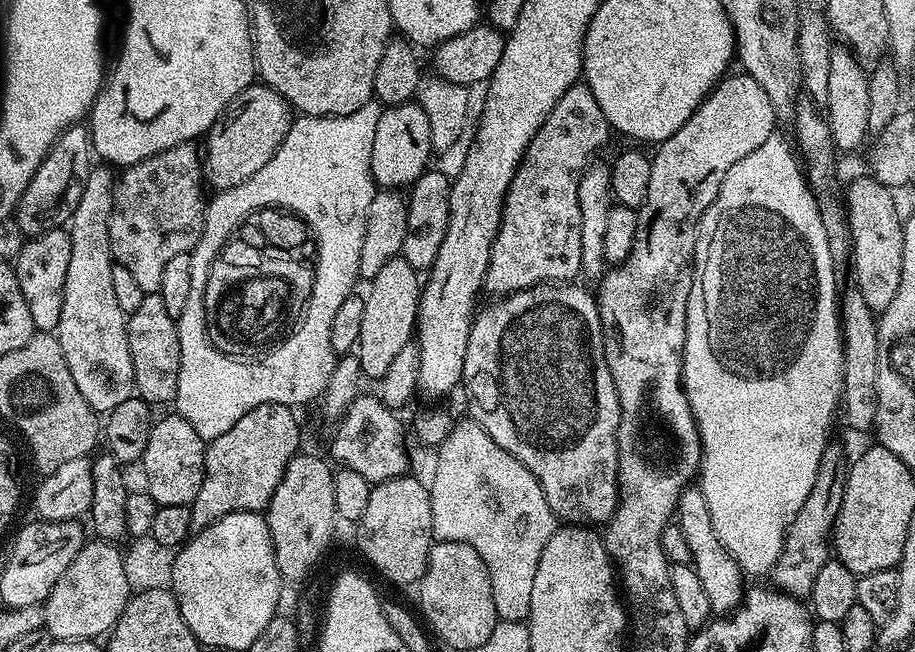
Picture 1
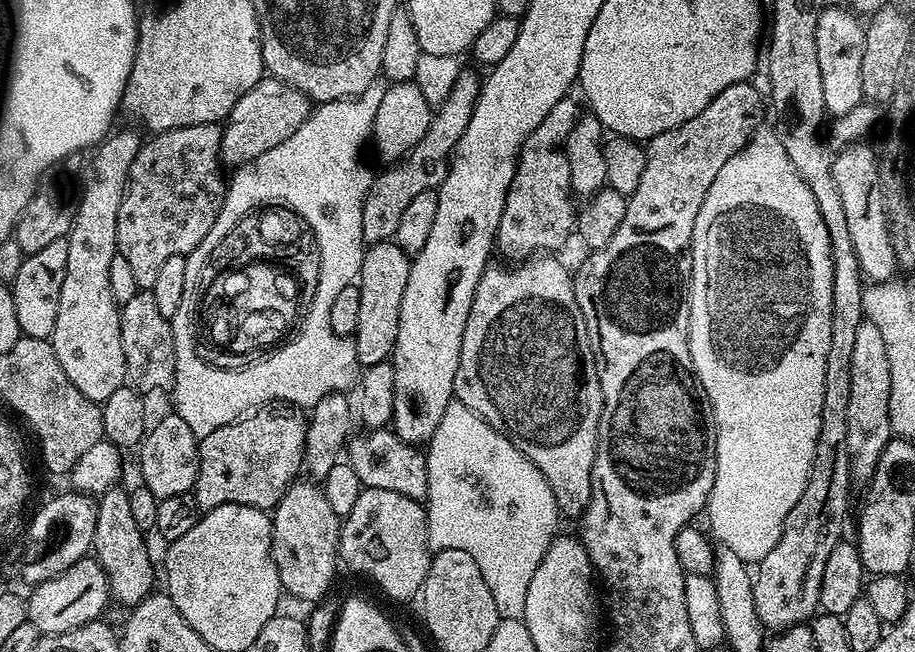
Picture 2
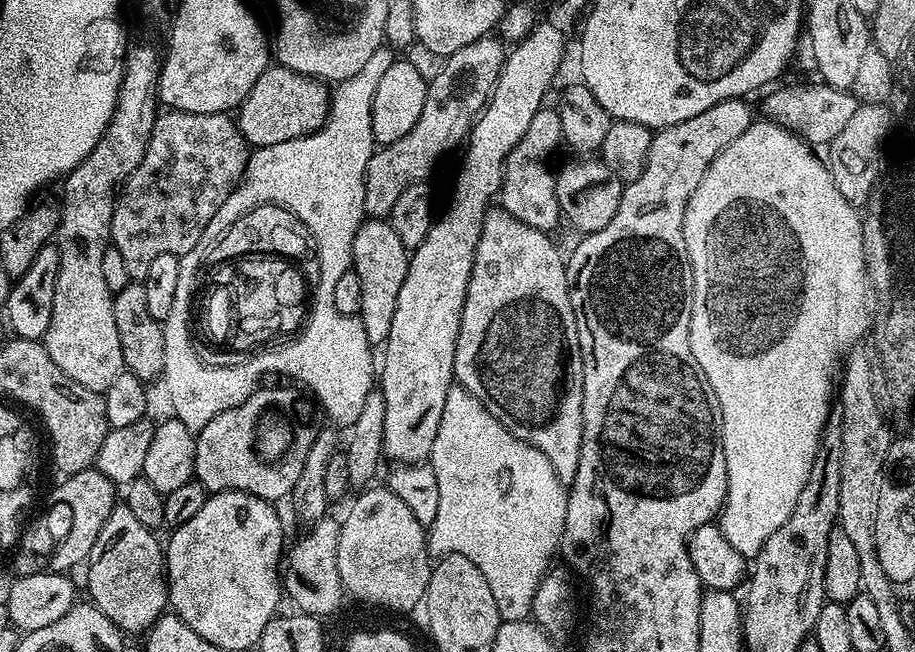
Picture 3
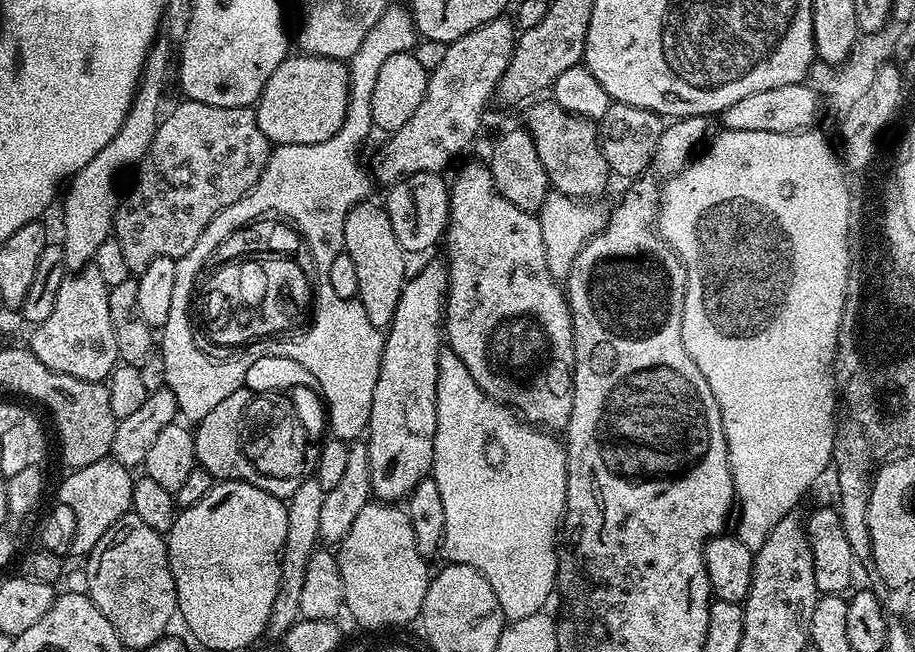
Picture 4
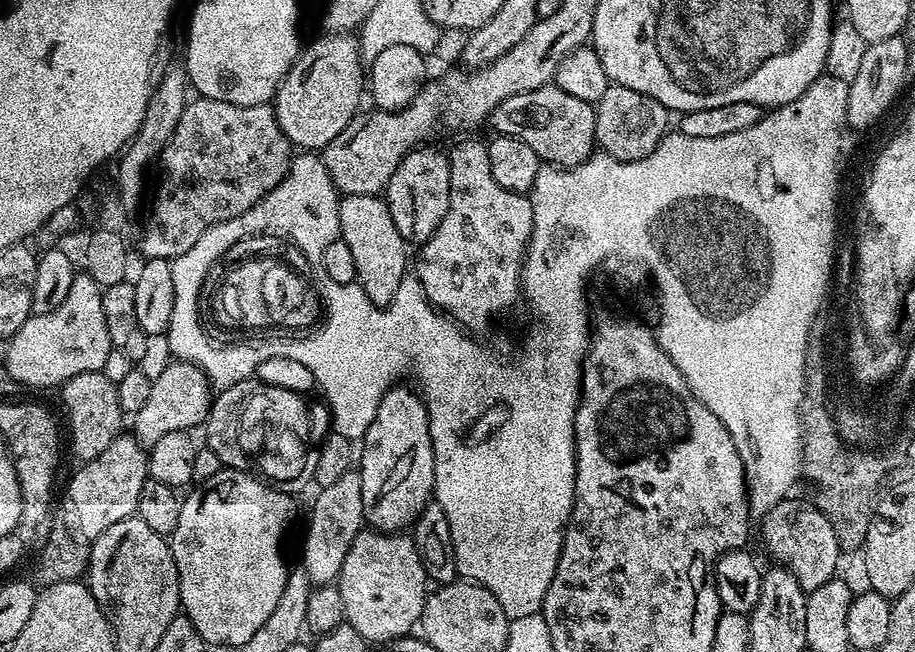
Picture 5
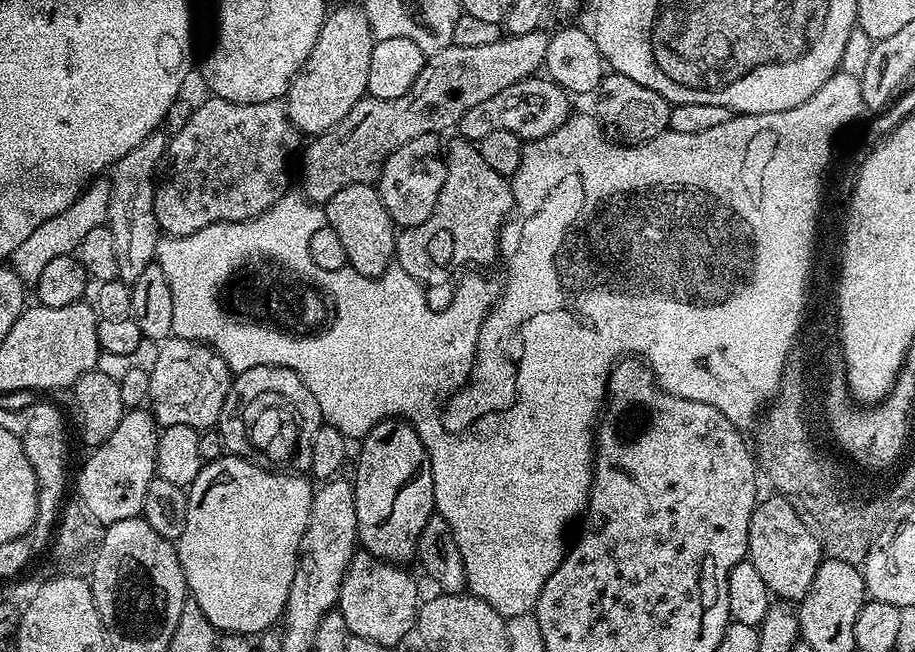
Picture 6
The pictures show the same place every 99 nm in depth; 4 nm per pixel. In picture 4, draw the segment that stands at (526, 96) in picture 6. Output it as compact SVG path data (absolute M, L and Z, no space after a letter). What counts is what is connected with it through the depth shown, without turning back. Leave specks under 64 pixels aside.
M545 98L541 104L533 103L528 112L526 127L528 133L534 138L534 144L538 150L538 158L542 158L542 166L548 175L549 185L561 196L573 196L575 200L592 202L595 196L600 196L608 188L610 171L603 150L600 148L598 128L593 121L584 116L575 116L573 112L567 112L562 106L558 106L551 99Z

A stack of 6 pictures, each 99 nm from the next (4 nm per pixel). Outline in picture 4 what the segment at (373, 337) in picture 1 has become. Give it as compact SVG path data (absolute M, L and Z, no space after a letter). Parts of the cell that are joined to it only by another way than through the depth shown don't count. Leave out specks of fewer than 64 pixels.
M371 199L359 201L352 209L343 213L344 244L342 244L342 248L354 261L354 267L358 273L358 299L366 318L373 326L384 330L392 323L394 310L398 310L398 298L406 283L406 275L404 276L406 254L402 250L402 246L398 246L398 238L394 238L394 226L390 226L387 207L383 203L372 203Z

